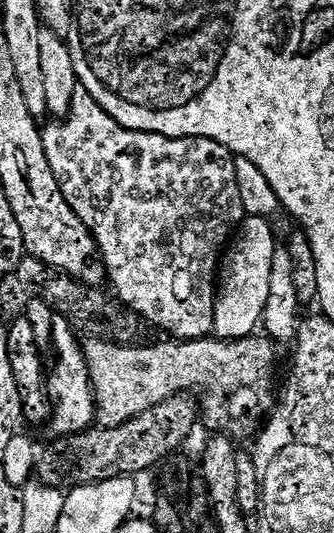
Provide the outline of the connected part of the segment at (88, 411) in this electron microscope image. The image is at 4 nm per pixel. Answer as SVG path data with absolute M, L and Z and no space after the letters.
M56 314L54 317L52 344L53 350L60 353L60 361L55 365L53 371L51 368L47 376L47 391L52 406L48 427L51 427L53 436L62 438L91 428L95 422L95 397L92 394L89 368L86 367L86 361L80 361L80 357L84 353L81 340L68 320L62 325L60 314Z

